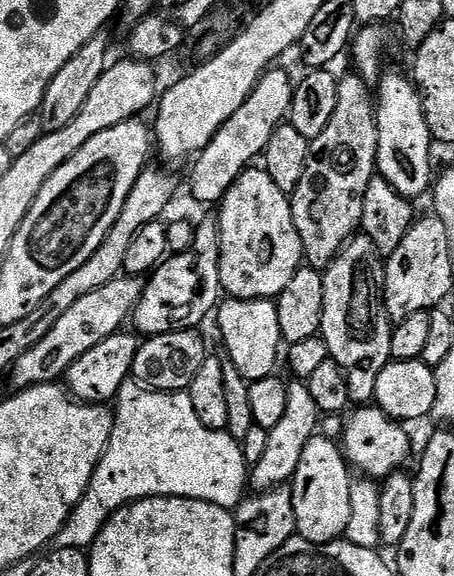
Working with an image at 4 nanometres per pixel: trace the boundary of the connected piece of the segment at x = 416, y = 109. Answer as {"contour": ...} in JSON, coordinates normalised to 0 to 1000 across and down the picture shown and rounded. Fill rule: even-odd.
{"contour":[[[839,127],[833,151],[824,163],[824,189],[828,193],[828,220],[833,222],[833,264],[828,266],[828,292],[835,307],[846,309],[890,344],[919,347],[934,335],[949,332],[956,323],[956,300],[952,302],[952,253],[956,241],[947,222],[938,215],[934,200],[934,177],[925,172],[925,160],[905,134],[888,135],[881,128]]]}

